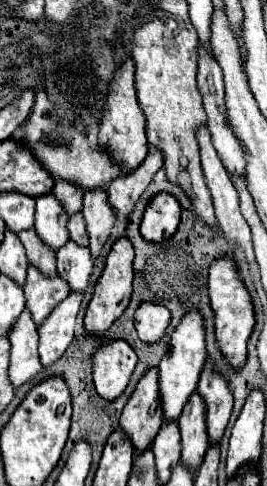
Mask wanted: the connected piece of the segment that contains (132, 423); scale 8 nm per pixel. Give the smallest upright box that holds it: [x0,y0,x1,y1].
[119,368,163,456]

